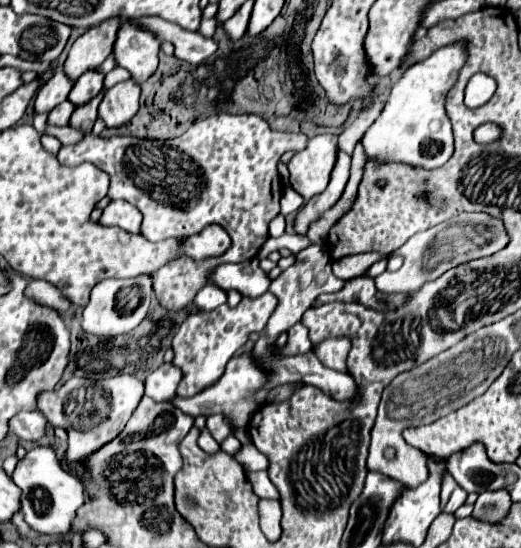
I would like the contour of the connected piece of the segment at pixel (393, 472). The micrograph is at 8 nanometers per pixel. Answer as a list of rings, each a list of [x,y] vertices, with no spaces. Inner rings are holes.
[[[410,371],[400,373],[382,393],[382,401],[378,407],[378,417],[374,423],[372,431],[372,443],[370,443],[370,453],[368,453],[368,469],[382,473],[404,487],[416,487],[426,481],[428,469],[426,469],[426,455],[408,445],[402,437],[402,431],[406,427],[418,425],[418,397],[410,397]]]

